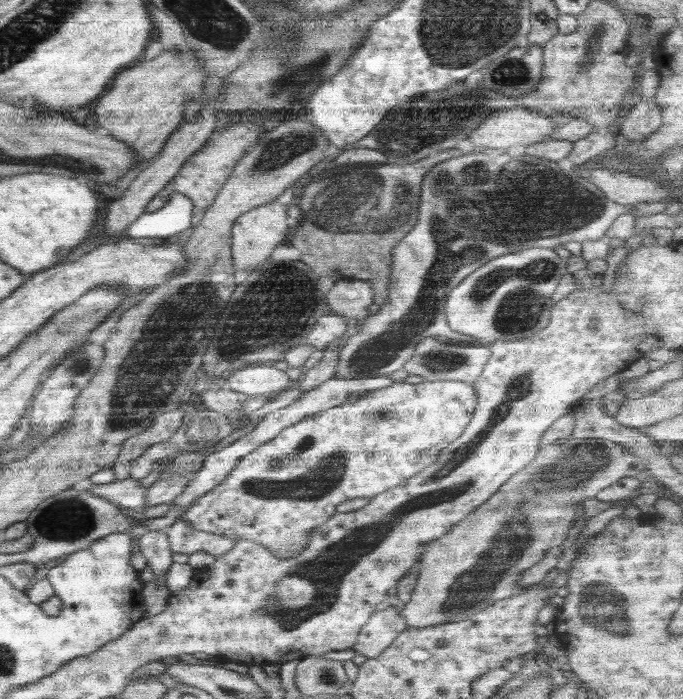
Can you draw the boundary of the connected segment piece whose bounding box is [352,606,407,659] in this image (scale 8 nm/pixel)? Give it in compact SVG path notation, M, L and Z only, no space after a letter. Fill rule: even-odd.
M394 606L374 612L368 623L358 633L358 638L352 648L356 654L363 654L368 659L382 654L407 628L406 622L398 616L398 612L398 608Z

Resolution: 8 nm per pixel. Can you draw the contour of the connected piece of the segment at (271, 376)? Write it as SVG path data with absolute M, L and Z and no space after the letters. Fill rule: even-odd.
M254 364L246 366L240 372L232 372L228 380L221 384L228 384L228 389L241 393L243 397L267 395L270 400L277 397L282 390L294 386L286 371L278 370L270 364Z

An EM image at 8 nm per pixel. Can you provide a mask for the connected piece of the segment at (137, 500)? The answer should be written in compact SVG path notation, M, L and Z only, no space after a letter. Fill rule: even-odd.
M124 479L112 483L93 485L86 489L96 496L108 499L122 510L132 508L140 509L145 505L147 489L142 487L138 479Z

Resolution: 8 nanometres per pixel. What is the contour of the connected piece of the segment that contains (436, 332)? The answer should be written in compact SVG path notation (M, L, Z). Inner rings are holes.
M482 150L478 154L462 154L456 155L453 159L442 161L435 164L425 175L419 188L420 206L419 217L417 223L412 227L412 230L400 240L393 248L391 255L391 265L389 266L389 284L387 287L387 295L389 300L381 305L378 313L367 316L360 320L361 328L357 334L352 335L348 341L341 344L339 351L339 359L333 376L335 378L356 378L367 379L372 377L386 376L403 368L413 354L416 345L426 339L428 336L446 336L451 332L451 328L444 314L444 305L446 304L447 296L450 290L458 286L468 276L480 268L482 264L490 262L498 256L510 254L512 252L520 252L526 248L550 248L554 249L558 246L563 246L567 242L584 242L585 240L599 239L609 228L618 216L627 213L628 208L612 200L608 200L606 195L590 180L577 172L568 172L560 168L558 163L538 156L510 156L507 150Z

